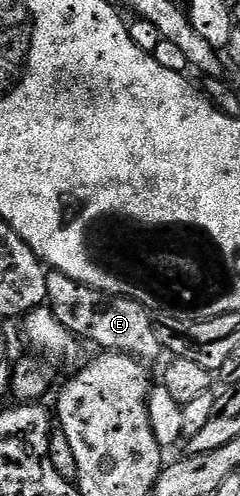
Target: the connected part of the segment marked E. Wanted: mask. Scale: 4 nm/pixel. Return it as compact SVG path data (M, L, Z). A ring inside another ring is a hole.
M56 272L46 273L47 290L45 301L49 311L78 339L101 346L102 351L114 354L131 354L138 360L157 358L163 354L163 347L155 337L154 315L143 304L133 299L113 297L91 287L77 283L75 278Z

